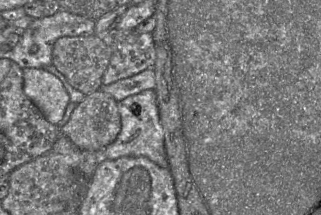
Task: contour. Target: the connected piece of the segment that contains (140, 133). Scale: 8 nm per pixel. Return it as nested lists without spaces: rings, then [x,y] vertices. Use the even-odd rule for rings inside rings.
[[[154,89],[118,102],[121,117],[121,131],[117,138],[102,150],[102,159],[117,159],[124,156],[144,156],[163,168],[168,168],[164,146],[164,132],[160,122],[157,95]]]

